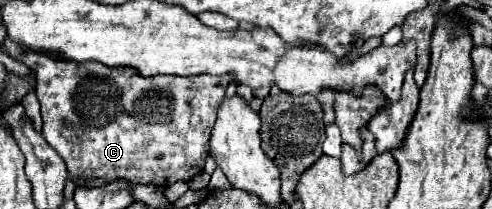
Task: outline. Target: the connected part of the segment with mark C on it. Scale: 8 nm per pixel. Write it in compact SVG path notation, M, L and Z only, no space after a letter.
M45 57L43 61L45 61L45 73L39 79L49 81L49 89L61 89L61 87L67 89L63 95L65 97L63 107L59 101L55 101L55 105L43 103L41 109L41 115L45 119L43 137L63 157L67 171L77 187L87 179L103 179L103 181L127 179L135 183L167 187L167 183L173 185L179 179L189 181L203 171L205 159L209 155L209 135L217 119L217 107L225 97L225 89L231 81L231 75L223 77L157 75L149 79L141 77L137 71L127 67L109 69L103 63L73 63L49 57Z

